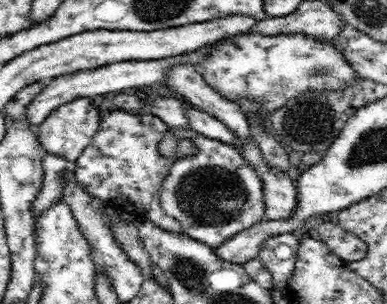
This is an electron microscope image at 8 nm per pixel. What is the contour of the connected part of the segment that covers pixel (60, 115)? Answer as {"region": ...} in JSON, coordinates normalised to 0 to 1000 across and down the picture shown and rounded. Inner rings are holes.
{"region":[[[199,319],[140,355],[101,411],[93,441],[101,447],[111,503],[155,510],[189,546],[202,513],[235,467],[238,447],[253,431],[258,405],[258,368],[240,329],[230,319]]]}

